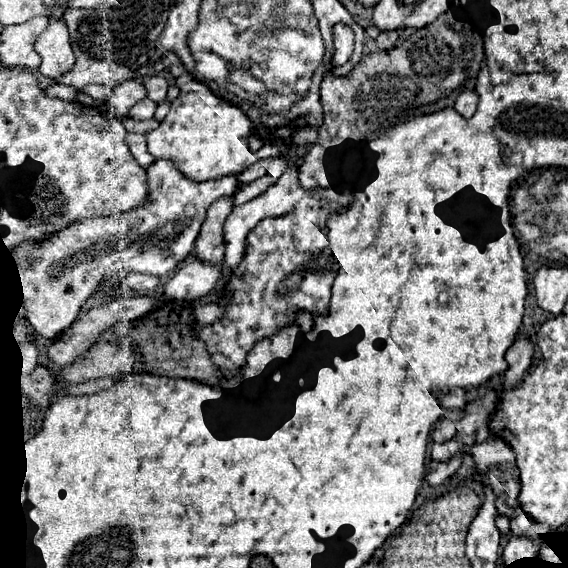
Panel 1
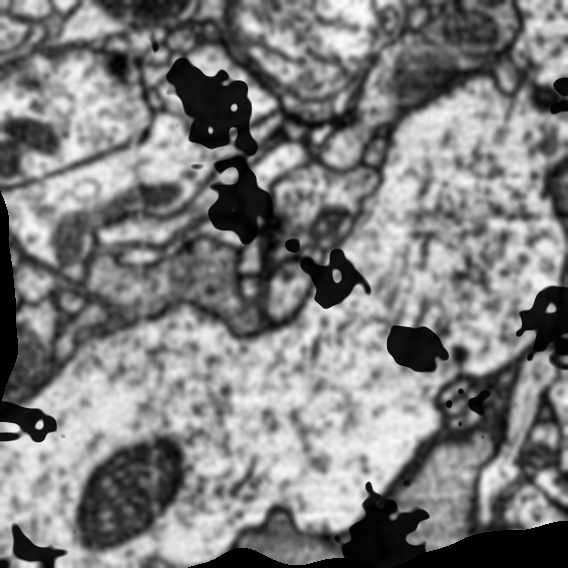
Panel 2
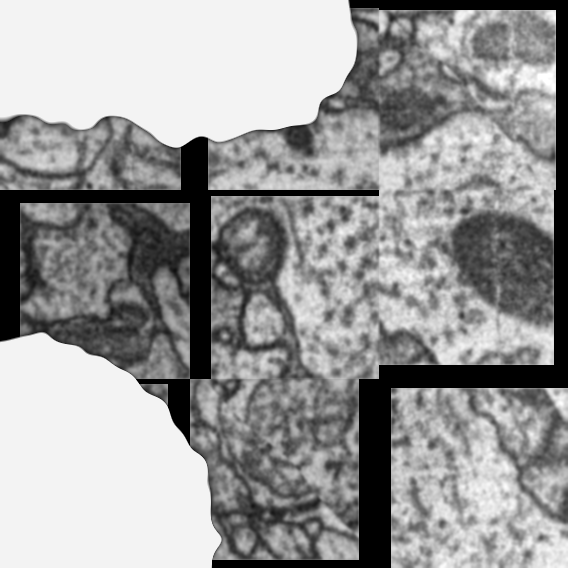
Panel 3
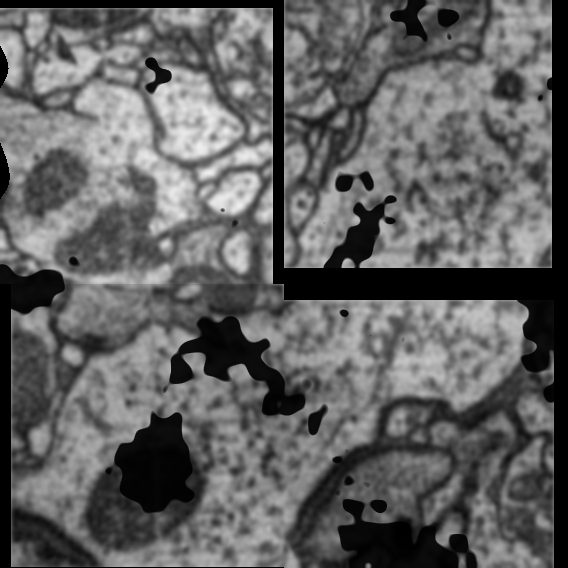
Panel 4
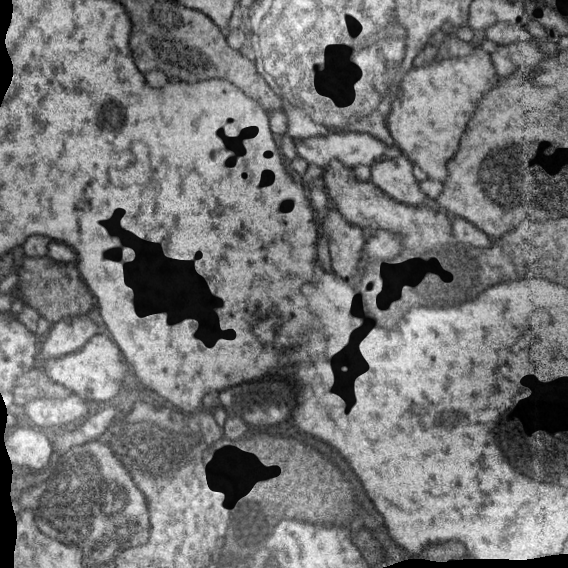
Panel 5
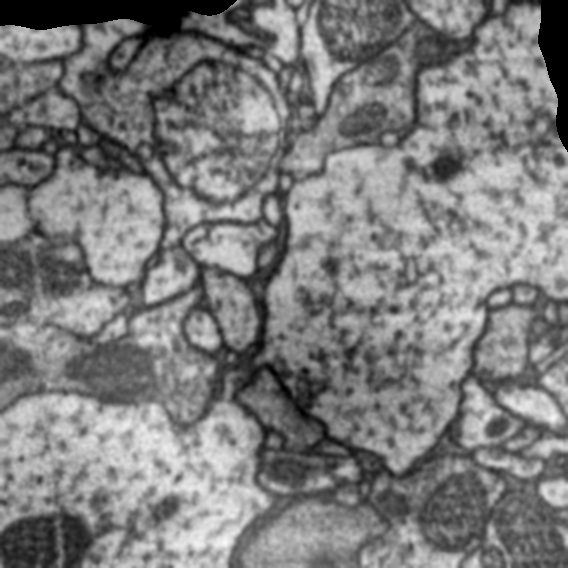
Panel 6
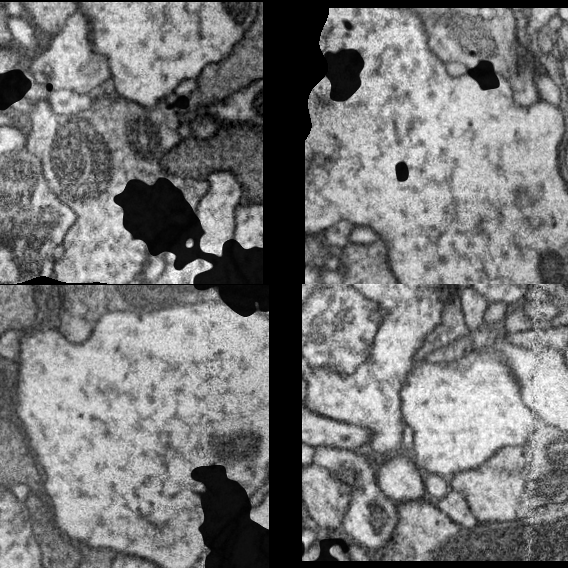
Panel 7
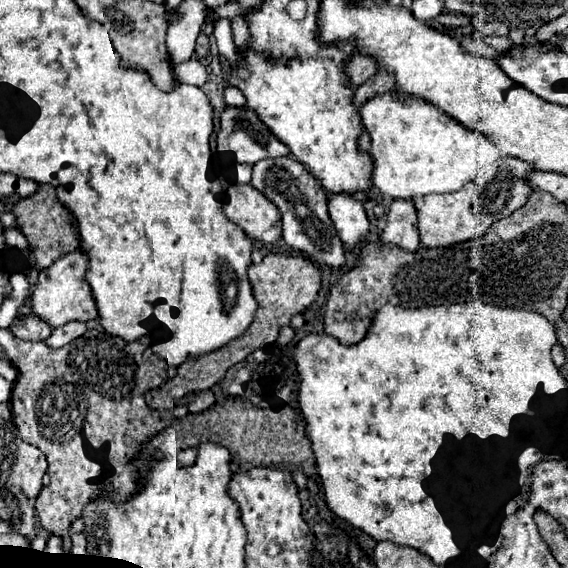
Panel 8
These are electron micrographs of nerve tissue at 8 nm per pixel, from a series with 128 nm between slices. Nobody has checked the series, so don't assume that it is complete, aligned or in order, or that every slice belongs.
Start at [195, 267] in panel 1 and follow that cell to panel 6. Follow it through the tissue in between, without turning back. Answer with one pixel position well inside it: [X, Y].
[202, 332]

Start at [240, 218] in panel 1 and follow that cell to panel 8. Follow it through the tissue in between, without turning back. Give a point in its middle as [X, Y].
[346, 212]

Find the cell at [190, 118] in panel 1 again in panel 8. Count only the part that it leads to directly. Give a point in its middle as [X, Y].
[415, 151]

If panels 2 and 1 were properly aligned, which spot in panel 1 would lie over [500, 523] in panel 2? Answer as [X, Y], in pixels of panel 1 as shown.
[486, 567]

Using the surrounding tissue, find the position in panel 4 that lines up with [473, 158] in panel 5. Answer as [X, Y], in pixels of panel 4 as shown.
[159, 172]

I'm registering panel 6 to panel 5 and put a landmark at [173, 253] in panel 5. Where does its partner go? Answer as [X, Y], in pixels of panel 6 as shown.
[396, 317]

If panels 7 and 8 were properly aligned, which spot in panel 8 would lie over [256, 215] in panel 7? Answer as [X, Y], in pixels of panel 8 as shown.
[243, 496]

